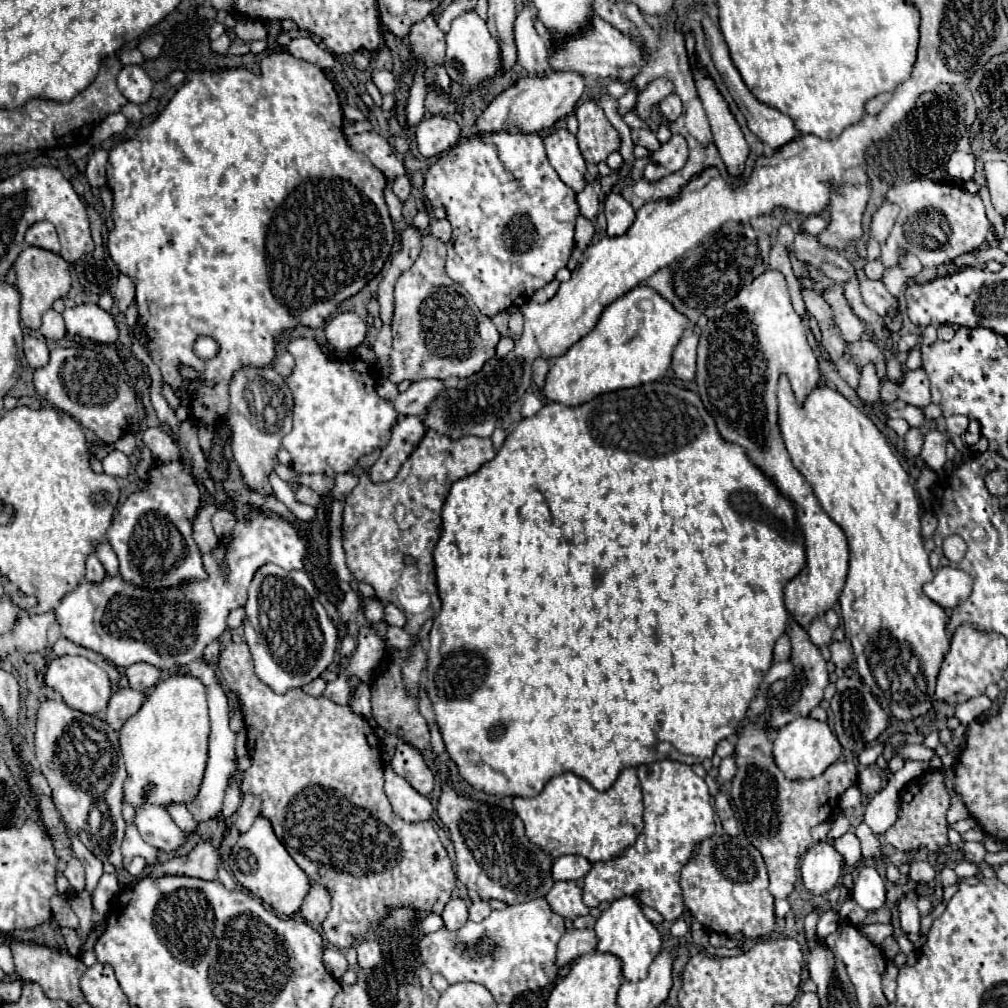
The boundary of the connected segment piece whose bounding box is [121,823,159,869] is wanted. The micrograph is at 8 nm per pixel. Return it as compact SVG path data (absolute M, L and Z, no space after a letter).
M129 823L125 829L125 839L123 839L121 851L123 851L123 867L125 869L129 867L133 857L143 857L149 865L153 865L153 863L157 863L157 855L159 855L159 849L151 847L149 843L145 843L141 839L141 835L133 823Z

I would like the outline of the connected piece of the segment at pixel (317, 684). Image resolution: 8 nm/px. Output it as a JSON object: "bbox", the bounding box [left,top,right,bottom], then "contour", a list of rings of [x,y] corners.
{"bbox":[303,677,325,697],"contour":[[[319,677],[319,679],[313,679],[311,683],[307,683],[305,687],[303,687],[303,691],[307,693],[307,695],[311,695],[311,697],[319,697],[319,695],[323,695],[323,691],[325,691],[325,681]]]}

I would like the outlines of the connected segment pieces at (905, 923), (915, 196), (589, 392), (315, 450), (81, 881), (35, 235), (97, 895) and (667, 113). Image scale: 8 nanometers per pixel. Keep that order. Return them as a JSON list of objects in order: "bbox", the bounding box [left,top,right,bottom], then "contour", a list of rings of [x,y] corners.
[{"bbox":[897,895,921,933],"contour":[[[913,895],[901,897],[899,903],[897,903],[897,909],[899,909],[899,915],[901,915],[903,931],[905,933],[919,933],[921,917],[919,917],[919,911],[917,911],[917,905],[915,905],[915,897]]]},{"bbox":[881,179,991,267],"contour":[[[915,179],[897,187],[891,187],[885,195],[889,203],[899,205],[901,213],[895,221],[895,227],[881,247],[881,263],[885,267],[897,267],[901,253],[913,253],[923,263],[923,267],[943,265],[957,255],[979,249],[991,223],[985,215],[983,201],[977,195],[969,195],[957,185],[943,185],[929,179]]]},{"bbox":[543,285,689,407],"contour":[[[637,285],[603,311],[591,333],[579,339],[565,355],[553,359],[543,395],[551,401],[575,407],[607,391],[659,381],[667,373],[671,353],[687,325],[689,319],[665,297],[649,285]]]},{"bbox":[283,339,397,473],"contour":[[[293,339],[289,343],[289,353],[295,359],[293,373],[285,379],[293,397],[295,397],[295,409],[293,409],[293,429],[283,439],[287,441],[287,451],[293,457],[293,469],[297,473],[347,473],[353,469],[353,465],[363,457],[369,455],[375,447],[385,447],[391,437],[391,427],[397,421],[397,411],[391,401],[381,399],[375,391],[377,385],[377,373],[373,377],[371,365],[357,361],[333,361],[327,353],[321,351],[317,341],[313,339]]]},{"bbox":[63,859,85,891],"contour":[[[71,859],[71,863],[65,867],[63,875],[67,877],[67,881],[71,883],[71,887],[75,891],[83,891],[85,889],[85,871],[83,871],[83,865],[79,863],[79,859]]]},{"bbox":[25,221,59,253],"contour":[[[39,221],[35,225],[31,225],[27,229],[25,235],[25,243],[33,245],[33,247],[41,247],[53,253],[59,253],[59,239],[57,239],[57,231],[55,225],[49,221]]]},{"bbox":[93,873,121,915],"contour":[[[103,873],[97,889],[93,891],[93,909],[99,913],[99,915],[105,915],[111,907],[111,901],[121,893],[121,887],[119,887],[119,881],[115,875],[109,875],[109,873]]]},{"bbox":[661,95,681,121],"contour":[[[669,95],[667,99],[663,99],[661,101],[661,113],[663,113],[663,119],[665,121],[675,121],[679,115],[681,115],[681,99],[679,99],[679,95]]]}]

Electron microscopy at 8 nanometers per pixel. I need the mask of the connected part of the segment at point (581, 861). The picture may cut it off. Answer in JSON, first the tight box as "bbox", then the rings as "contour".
{"bbox":[551,855,591,881],"contour":[[[563,855],[563,857],[553,859],[551,877],[555,881],[577,881],[577,879],[585,877],[589,869],[591,869],[591,863],[585,857]]]}

